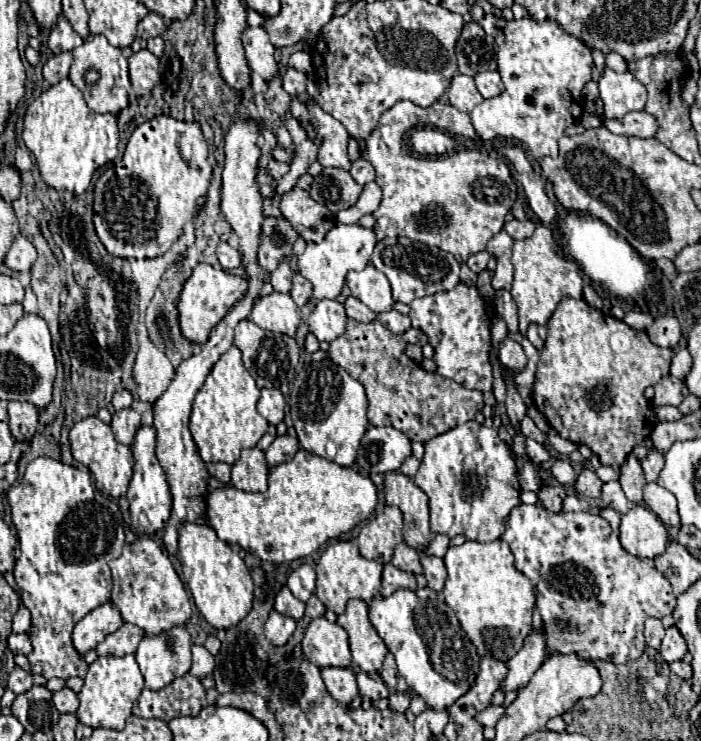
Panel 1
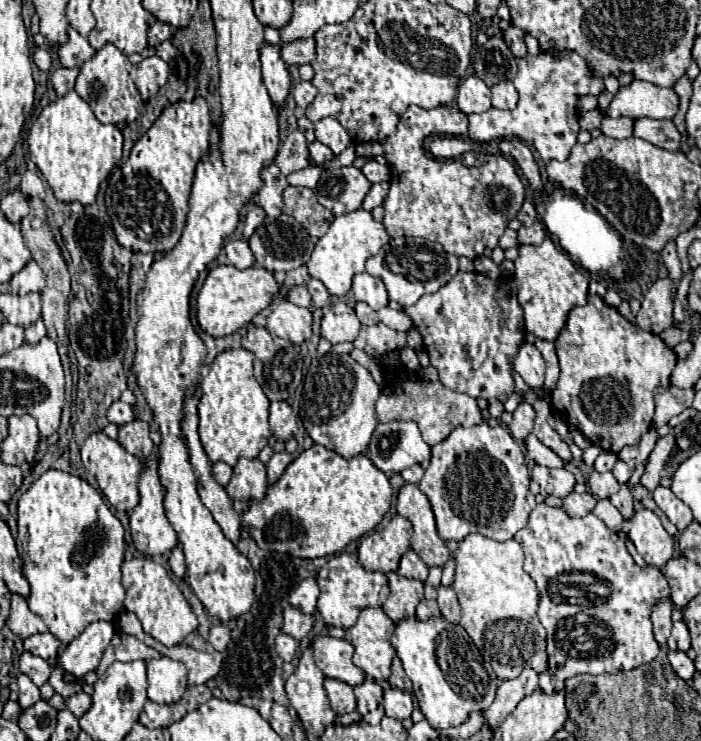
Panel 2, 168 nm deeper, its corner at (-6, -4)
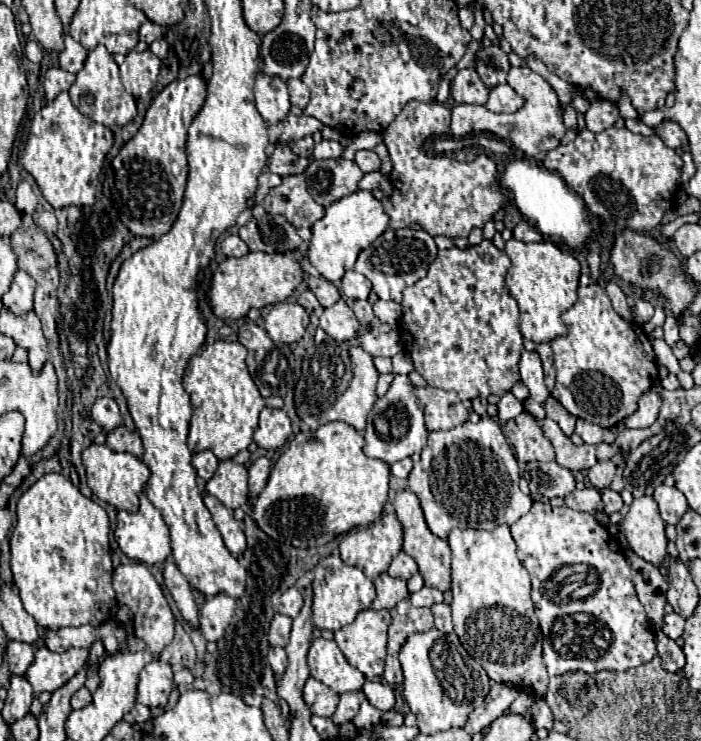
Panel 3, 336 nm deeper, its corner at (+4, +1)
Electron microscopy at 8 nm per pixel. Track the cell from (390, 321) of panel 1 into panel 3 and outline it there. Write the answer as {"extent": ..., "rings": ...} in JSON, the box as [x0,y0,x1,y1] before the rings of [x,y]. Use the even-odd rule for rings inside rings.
{"extent":[374,300,402,326],"rings":[[[378,300],[374,304],[374,316],[382,322],[382,324],[390,324],[390,326],[398,326],[400,318],[402,318],[402,306],[398,302],[384,302]]]}

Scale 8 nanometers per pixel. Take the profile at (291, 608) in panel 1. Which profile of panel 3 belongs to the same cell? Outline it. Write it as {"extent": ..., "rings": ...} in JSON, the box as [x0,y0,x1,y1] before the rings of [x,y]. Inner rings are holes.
{"extent":[268,614,292,646],"rings":[[[276,614],[272,624],[270,624],[270,634],[268,640],[272,646],[286,646],[292,630],[292,618],[284,614]]]}

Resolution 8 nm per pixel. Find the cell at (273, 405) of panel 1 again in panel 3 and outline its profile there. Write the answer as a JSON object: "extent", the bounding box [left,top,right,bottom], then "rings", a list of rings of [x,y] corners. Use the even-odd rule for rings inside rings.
{"extent":[254,408,292,448],"rings":[[[264,408],[260,412],[260,426],[254,432],[254,442],[260,448],[280,448],[286,444],[288,436],[292,434],[292,426],[290,426],[290,418],[286,416],[284,410],[278,408]]]}

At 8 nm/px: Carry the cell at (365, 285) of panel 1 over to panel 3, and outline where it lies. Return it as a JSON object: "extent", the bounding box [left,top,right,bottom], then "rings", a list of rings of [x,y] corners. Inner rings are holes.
{"extent":[342,270,372,300],"rings":[[[348,270],[342,278],[342,292],[344,296],[348,298],[360,298],[360,300],[366,300],[368,294],[372,290],[372,284],[368,284],[368,278],[354,272],[354,270]]]}

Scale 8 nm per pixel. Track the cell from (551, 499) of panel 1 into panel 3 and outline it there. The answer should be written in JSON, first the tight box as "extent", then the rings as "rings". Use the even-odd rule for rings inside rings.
{"extent":[564,486,602,512],"rings":[[[592,486],[582,488],[582,490],[574,490],[564,498],[566,506],[572,510],[584,510],[584,512],[596,512],[602,510],[602,500],[600,500],[600,492]]]}

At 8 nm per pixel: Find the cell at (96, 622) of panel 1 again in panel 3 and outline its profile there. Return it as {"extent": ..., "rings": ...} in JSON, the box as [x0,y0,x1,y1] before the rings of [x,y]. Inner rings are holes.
{"extent":[26,648,88,694],"rings":[[[38,648],[36,660],[28,668],[26,678],[36,694],[42,690],[54,692],[84,668],[88,652],[88,648],[68,648],[66,652],[50,652],[48,648]]]}

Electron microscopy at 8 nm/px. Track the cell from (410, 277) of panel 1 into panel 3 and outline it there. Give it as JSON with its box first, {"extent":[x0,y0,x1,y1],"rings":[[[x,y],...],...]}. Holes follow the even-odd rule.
{"extent":[354,230,438,300],"rings":[[[386,230],[382,236],[378,236],[366,250],[360,252],[354,270],[364,274],[372,282],[372,290],[378,294],[380,300],[402,300],[402,290],[406,286],[416,284],[420,278],[428,274],[428,268],[432,260],[436,260],[438,248],[434,244],[434,238],[424,230]]]}

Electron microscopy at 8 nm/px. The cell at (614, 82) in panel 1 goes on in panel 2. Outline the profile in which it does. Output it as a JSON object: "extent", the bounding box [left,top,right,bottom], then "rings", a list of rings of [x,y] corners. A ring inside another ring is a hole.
{"extent":[604,81,678,119],"rings":[[[632,81],[628,87],[620,87],[612,103],[604,111],[610,117],[652,117],[652,119],[672,119],[678,111],[678,95],[674,89],[658,89],[646,81]]]}

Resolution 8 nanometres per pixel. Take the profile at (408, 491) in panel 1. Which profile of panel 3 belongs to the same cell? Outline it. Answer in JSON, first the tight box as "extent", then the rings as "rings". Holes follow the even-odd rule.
{"extent":[392,490,450,590],"rings":[[[400,490],[392,502],[394,506],[394,512],[398,516],[398,520],[402,522],[404,526],[404,544],[402,544],[402,550],[412,556],[420,568],[420,574],[424,576],[424,584],[426,586],[432,586],[432,588],[438,588],[438,590],[448,590],[450,588],[450,546],[446,540],[434,536],[426,522],[424,522],[424,516],[422,516],[422,508],[420,508],[420,500],[414,492],[410,490]]]}

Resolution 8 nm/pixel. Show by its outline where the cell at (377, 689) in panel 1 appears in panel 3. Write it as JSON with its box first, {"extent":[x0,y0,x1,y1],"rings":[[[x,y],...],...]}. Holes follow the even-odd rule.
{"extent":[332,690,366,724],"rings":[[[362,690],[340,694],[340,704],[338,704],[332,720],[334,720],[336,724],[350,722],[350,720],[356,716],[356,712],[358,712],[358,708],[360,708],[360,704],[362,704],[364,700],[366,700],[366,696],[364,696]]]}

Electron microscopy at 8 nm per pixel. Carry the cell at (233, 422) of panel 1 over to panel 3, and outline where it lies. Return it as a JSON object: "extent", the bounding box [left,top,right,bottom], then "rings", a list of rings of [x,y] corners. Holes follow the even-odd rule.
{"extent":[184,340,266,460],"rings":[[[218,340],[192,356],[184,376],[184,388],[192,402],[188,434],[188,448],[192,452],[210,450],[218,460],[226,460],[250,446],[258,428],[258,414],[266,404],[246,370],[246,354],[248,350],[240,342]]]}

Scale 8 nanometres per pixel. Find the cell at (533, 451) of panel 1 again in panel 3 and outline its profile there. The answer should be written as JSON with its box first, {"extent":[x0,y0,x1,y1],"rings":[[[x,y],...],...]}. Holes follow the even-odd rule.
{"extent":[502,412,554,462],"rings":[[[522,412],[520,416],[506,422],[502,430],[514,448],[516,460],[520,462],[530,462],[530,460],[552,462],[554,460],[552,444],[544,438],[542,428],[536,424],[536,420],[528,412]]]}

